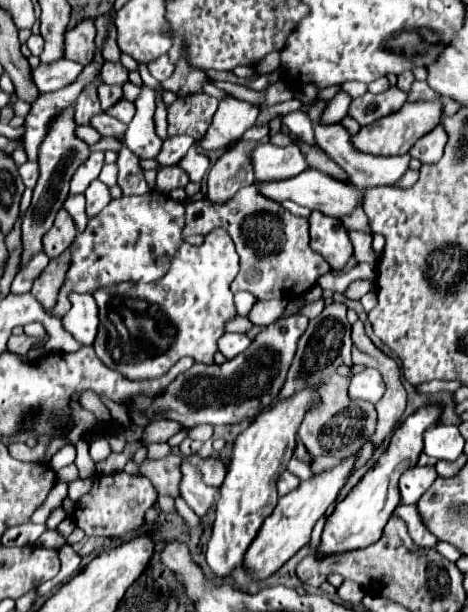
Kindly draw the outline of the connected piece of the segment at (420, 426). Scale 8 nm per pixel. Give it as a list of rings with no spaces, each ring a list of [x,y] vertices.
[[[424,406],[424,408],[416,410],[412,416],[408,416],[400,428],[396,428],[386,452],[360,478],[360,482],[348,492],[348,496],[336,504],[334,512],[328,516],[324,532],[322,532],[322,540],[316,548],[318,560],[322,560],[330,554],[344,554],[344,552],[368,548],[382,538],[382,530],[384,530],[392,510],[400,504],[398,480],[404,470],[416,466],[418,456],[422,452],[422,436],[430,426],[436,424],[438,416],[440,416],[440,410],[436,406]]]

